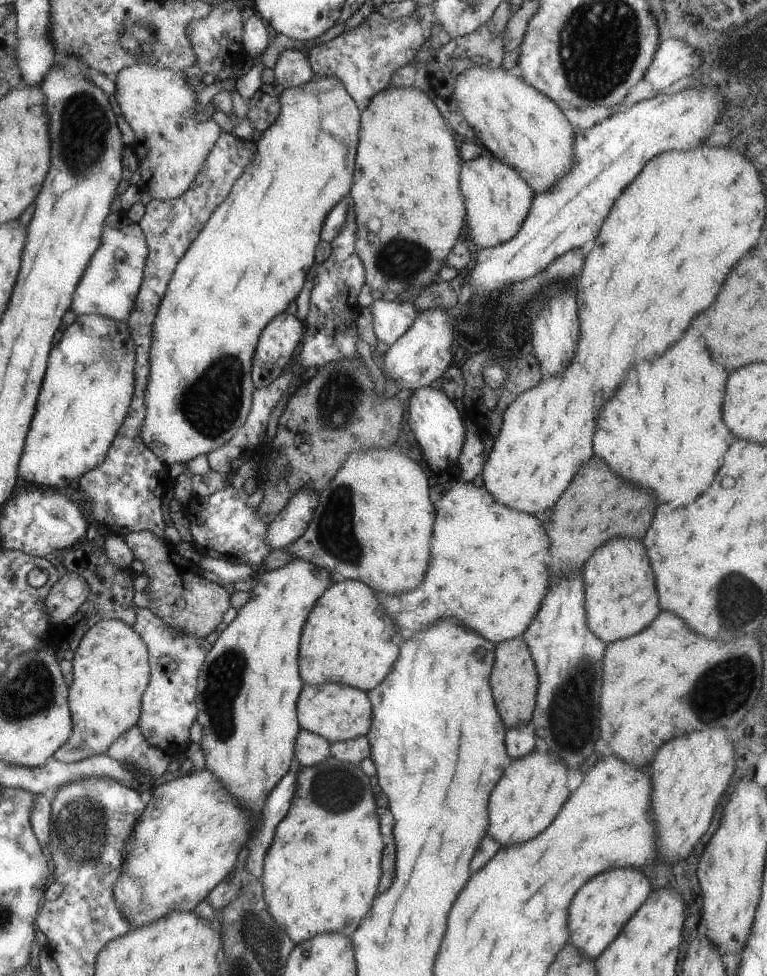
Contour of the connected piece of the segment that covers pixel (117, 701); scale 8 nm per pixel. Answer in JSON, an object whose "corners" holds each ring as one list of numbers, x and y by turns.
{"corners":[[101,619,81,637,72,658,72,675,68,688,72,731,51,756,62,763,103,754,119,733,137,722,140,698,150,677,146,644,123,621]]}

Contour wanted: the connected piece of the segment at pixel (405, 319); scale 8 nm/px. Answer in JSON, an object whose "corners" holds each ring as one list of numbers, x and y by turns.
{"corners":[[387,295,373,300,368,308,372,314,372,329,376,340,388,345,392,345,417,316,413,303]]}

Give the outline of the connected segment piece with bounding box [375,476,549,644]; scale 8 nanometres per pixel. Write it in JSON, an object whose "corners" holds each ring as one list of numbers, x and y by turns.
{"corners":[[454,476,446,477,441,481,428,488,429,498,435,508,435,524,433,524,433,536,431,536,431,548,429,554,429,566,427,566,427,572,425,572,425,578,423,582,408,593,401,593,400,595,386,595,385,593,375,593,377,600,381,603,381,606,389,613,392,618,393,624,397,629,403,627,411,630,419,629,419,624,427,624,439,619,446,619,453,617,458,620,464,627,473,628,479,636,485,636,485,640,491,640,493,644,501,642,501,640,507,640,507,638,515,638,519,636,527,624,532,621,535,613,539,610,540,602,548,591,547,584,547,564,545,564,545,556,547,556,547,550,549,550,549,538,541,526,541,522,535,518,535,516,529,516,529,514,521,514,521,511,515,512,515,510,509,510,502,504,499,504,485,489,484,487,478,488,474,486,471,481,466,483,465,481,459,481]]}

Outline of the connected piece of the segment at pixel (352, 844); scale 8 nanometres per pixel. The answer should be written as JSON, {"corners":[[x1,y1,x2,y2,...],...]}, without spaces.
{"corners":[[327,755,317,764,302,766,296,772,297,788,290,800,289,812,275,827,271,846,262,866,262,895,272,919,297,944,321,933,338,932,351,936,359,926,379,882,379,858,383,850,375,801,367,777,359,765]]}

